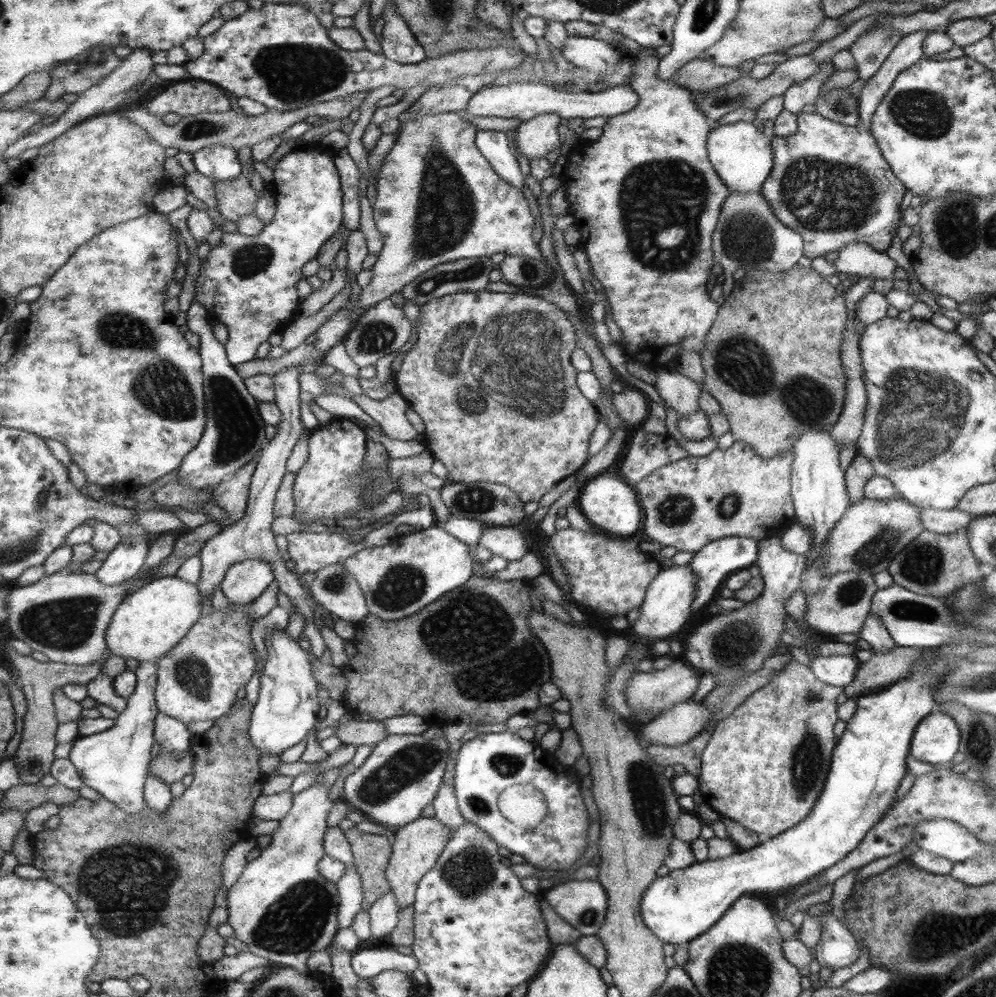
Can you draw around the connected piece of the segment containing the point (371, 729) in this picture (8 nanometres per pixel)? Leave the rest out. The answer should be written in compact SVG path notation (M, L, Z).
M353 719L346 724L338 724L335 728L335 734L341 744L353 744L353 746L361 746L365 744L375 745L383 740L385 727L379 721L361 721Z

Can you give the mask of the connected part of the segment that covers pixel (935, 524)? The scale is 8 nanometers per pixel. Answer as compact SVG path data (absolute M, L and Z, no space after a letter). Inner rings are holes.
M931 507L919 511L923 527L935 534L949 534L959 529L966 529L973 516L957 509L935 510Z

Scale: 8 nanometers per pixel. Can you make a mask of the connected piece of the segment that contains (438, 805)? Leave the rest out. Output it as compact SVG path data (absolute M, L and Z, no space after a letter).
M443 781L443 786L435 794L431 806L434 808L432 817L443 822L443 826L449 830L450 835L453 835L462 826L464 818L457 808L453 784Z

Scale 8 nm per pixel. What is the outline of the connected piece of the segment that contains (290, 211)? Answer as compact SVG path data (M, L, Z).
M302 146L279 158L273 166L272 188L276 201L271 223L264 224L257 235L244 235L239 231L223 232L221 241L211 247L200 264L195 278L193 298L201 304L208 314L215 316L217 322L225 324L228 337L224 343L226 358L231 365L242 365L245 361L256 359L258 346L267 341L271 332L281 332L295 316L299 304L295 282L302 277L301 269L305 262L317 256L321 244L329 240L341 222L341 178L335 169L333 151L319 146Z

